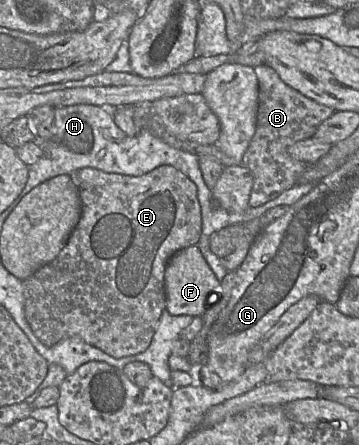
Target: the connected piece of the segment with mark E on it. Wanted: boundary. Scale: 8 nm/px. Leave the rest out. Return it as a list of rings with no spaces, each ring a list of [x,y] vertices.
[[[171,165],[158,166],[141,176],[106,173],[91,167],[74,170],[69,173],[69,176],[80,195],[82,205],[80,219],[58,256],[50,263],[39,268],[32,276],[23,280],[26,321],[34,335],[47,347],[54,346],[66,338],[77,337],[114,358],[142,353],[151,344],[161,314],[166,309],[164,276],[169,260],[178,251],[197,245],[201,236],[202,215],[197,197],[197,187],[185,174]]]

